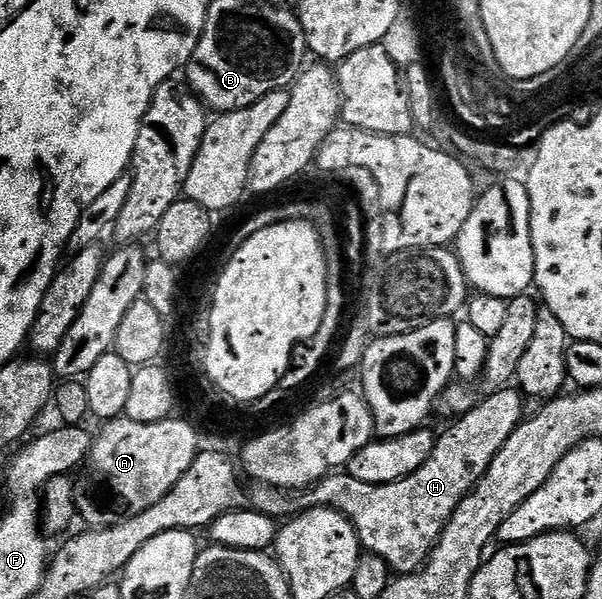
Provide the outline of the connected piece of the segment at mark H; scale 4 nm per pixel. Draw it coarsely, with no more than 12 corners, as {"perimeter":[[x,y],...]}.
{"perimeter":[[487,394],[408,477],[331,473],[309,502],[340,512],[391,572],[419,570],[522,422]]}

